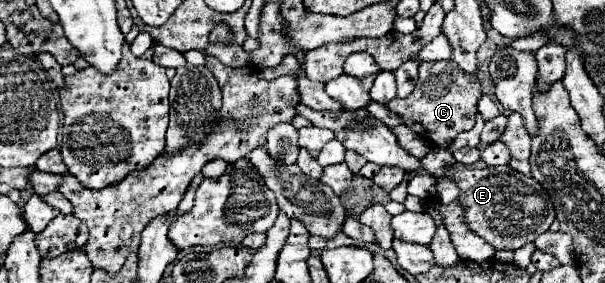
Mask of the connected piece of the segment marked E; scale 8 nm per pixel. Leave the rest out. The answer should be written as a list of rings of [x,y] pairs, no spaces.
[[[454,162],[446,166],[444,178],[454,180],[460,188],[456,202],[464,208],[464,222],[468,228],[484,238],[494,250],[518,250],[524,244],[534,242],[554,222],[554,206],[544,188],[534,178],[522,176],[508,164],[480,170]]]

